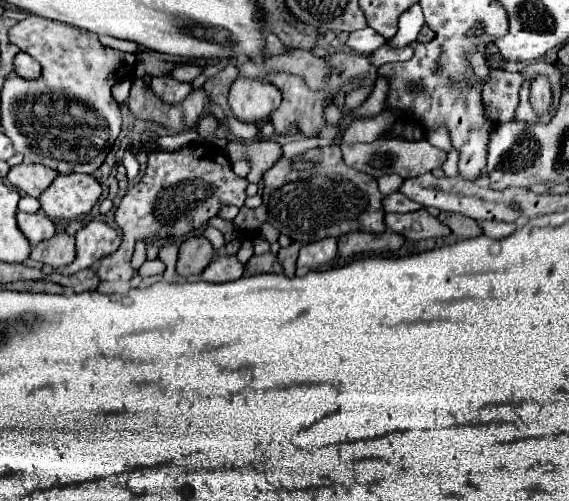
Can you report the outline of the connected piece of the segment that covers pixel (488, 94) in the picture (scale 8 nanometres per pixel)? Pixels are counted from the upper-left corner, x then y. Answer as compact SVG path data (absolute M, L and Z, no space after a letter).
M490 68L490 76L482 86L482 104L486 118L494 126L514 118L519 102L520 82L524 82L524 78L519 72Z

